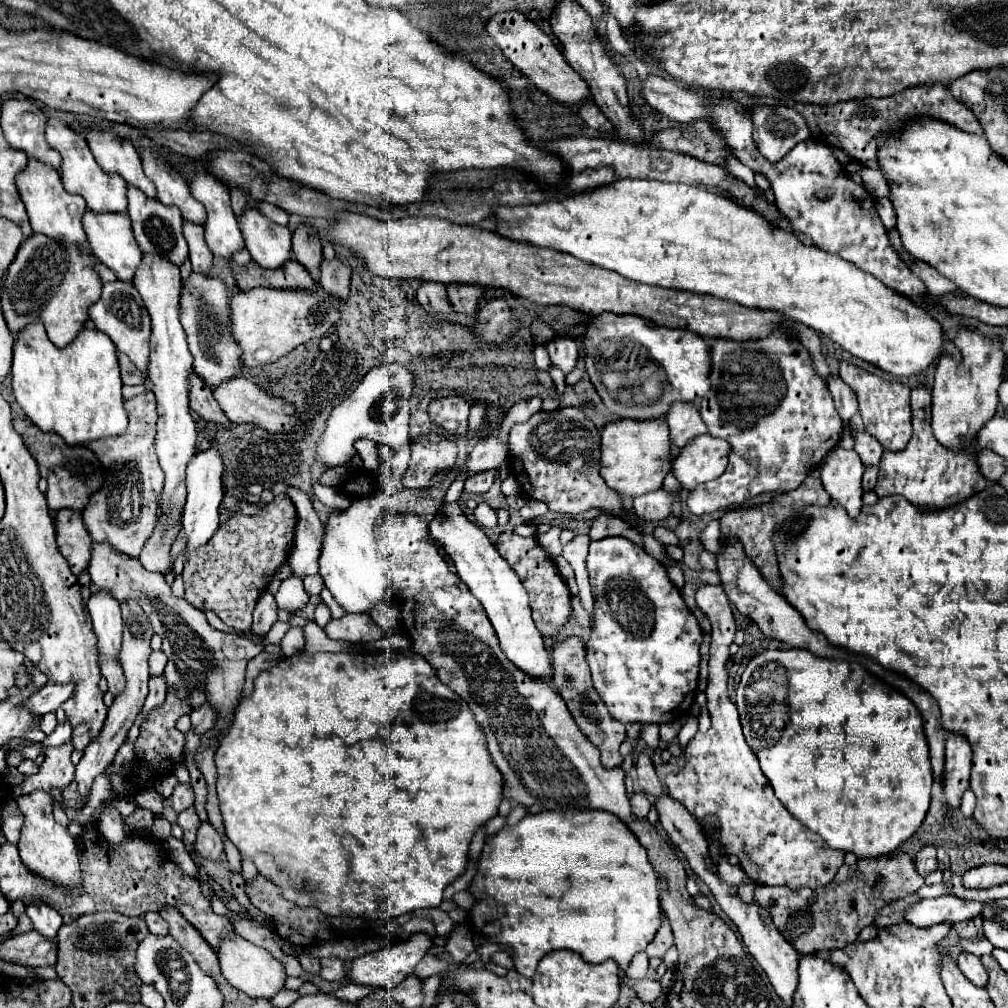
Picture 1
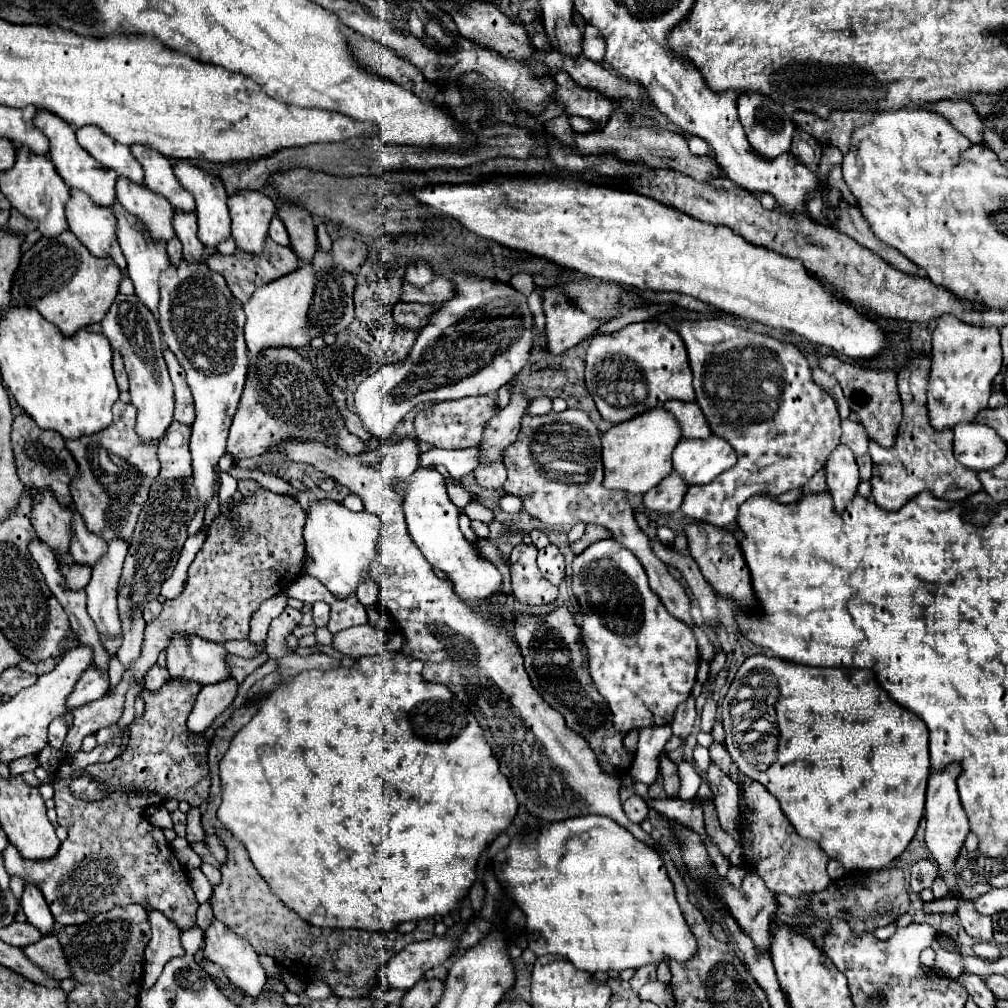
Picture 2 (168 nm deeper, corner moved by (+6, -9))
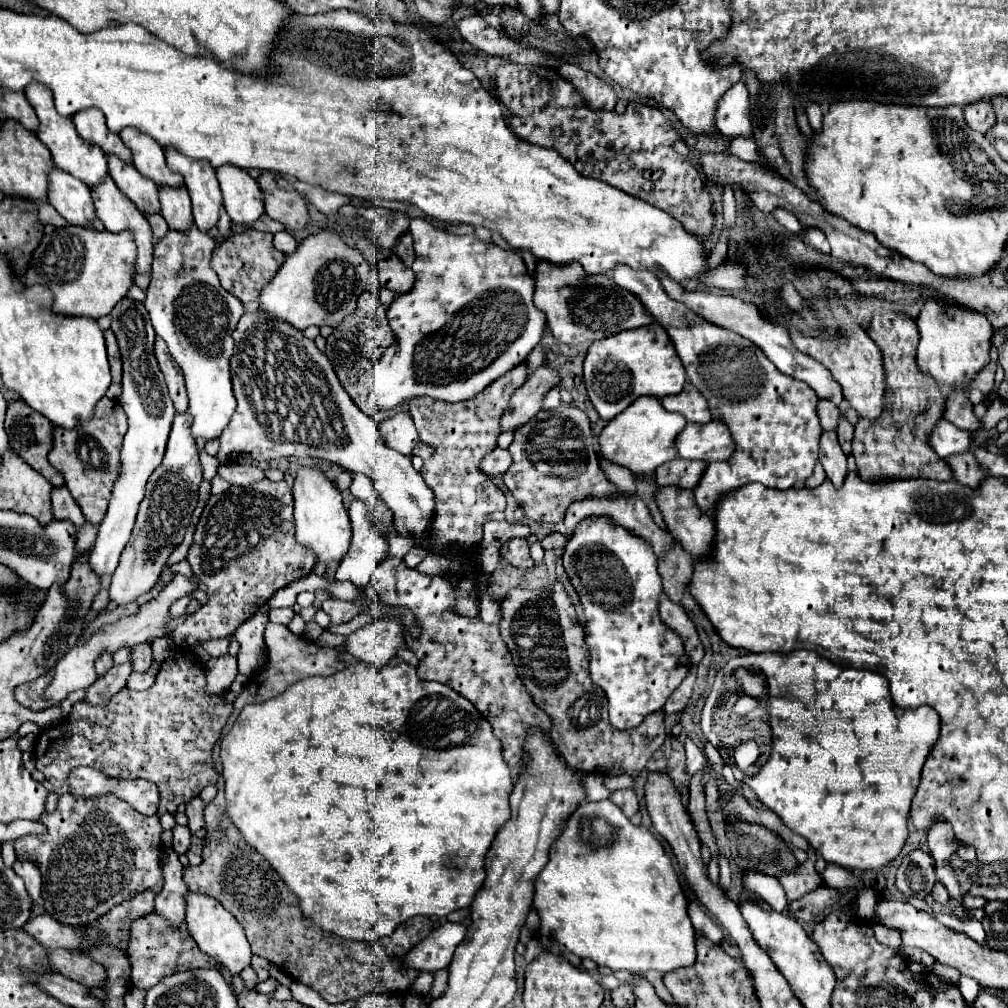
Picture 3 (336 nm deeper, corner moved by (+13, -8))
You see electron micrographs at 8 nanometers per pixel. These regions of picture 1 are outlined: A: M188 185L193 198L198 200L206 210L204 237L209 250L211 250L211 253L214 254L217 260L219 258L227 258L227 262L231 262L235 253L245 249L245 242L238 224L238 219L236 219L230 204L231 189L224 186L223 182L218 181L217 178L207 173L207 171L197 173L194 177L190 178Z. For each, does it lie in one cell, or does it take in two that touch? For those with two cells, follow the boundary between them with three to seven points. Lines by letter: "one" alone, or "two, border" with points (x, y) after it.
A: one

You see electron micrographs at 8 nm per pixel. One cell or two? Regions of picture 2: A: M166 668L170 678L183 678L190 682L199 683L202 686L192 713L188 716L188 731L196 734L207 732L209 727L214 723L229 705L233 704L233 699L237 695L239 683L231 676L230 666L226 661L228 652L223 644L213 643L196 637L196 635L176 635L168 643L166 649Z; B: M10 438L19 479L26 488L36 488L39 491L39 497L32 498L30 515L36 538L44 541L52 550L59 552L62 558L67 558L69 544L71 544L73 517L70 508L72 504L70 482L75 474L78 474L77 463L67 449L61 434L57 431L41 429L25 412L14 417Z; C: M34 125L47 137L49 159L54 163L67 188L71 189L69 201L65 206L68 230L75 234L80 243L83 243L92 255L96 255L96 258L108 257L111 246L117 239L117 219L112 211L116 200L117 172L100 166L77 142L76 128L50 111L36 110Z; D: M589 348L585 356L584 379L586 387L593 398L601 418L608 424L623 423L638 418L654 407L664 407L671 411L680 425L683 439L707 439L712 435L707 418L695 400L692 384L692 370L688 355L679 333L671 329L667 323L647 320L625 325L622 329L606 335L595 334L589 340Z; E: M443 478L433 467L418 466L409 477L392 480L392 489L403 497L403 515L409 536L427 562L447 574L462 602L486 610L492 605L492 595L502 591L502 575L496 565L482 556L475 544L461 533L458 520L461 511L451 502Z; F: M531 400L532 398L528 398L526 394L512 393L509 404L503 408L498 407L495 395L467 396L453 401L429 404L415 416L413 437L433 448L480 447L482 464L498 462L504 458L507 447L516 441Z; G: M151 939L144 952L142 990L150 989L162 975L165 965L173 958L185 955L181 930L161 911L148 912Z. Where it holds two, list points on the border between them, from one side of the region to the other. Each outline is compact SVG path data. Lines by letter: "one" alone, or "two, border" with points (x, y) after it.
A: two, border (230, 677), (216, 682), (202, 686)
B: two, border (36, 488), (45, 487), (49, 489), (60, 503), (69, 508)
C: two, border (71, 189), (80, 189), (97, 205), (109, 206), (111, 208)
D: two, border (694, 400), (684, 401), (671, 398), (661, 405)
E: one
F: two, border (500, 408), (486, 423), (480, 446)
G: one

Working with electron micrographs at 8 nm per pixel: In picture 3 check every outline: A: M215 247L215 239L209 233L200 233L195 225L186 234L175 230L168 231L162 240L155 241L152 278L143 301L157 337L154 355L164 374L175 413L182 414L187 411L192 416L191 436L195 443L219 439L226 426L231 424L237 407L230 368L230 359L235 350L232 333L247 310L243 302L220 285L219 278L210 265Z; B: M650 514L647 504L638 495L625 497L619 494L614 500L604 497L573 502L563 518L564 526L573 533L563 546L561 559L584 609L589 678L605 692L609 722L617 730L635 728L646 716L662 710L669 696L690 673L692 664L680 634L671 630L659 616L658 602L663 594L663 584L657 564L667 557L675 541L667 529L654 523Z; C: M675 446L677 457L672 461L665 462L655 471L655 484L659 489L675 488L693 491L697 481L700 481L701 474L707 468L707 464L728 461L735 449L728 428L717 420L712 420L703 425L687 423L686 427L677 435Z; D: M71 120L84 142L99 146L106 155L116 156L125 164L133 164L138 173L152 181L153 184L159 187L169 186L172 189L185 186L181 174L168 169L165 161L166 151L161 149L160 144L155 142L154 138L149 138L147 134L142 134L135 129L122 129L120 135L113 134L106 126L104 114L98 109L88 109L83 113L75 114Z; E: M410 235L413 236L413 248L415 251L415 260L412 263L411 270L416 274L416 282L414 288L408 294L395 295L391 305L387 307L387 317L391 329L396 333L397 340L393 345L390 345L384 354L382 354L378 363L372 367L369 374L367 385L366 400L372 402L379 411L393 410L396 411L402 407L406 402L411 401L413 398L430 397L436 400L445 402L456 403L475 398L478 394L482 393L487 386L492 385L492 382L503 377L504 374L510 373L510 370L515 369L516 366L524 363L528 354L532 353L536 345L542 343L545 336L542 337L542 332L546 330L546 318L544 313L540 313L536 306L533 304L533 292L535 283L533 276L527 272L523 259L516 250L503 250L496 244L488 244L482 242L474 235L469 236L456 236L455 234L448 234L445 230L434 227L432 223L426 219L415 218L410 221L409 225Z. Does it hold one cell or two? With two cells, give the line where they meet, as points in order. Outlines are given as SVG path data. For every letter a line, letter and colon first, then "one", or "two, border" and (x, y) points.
A: two, border (157, 337), (165, 343), (170, 356), (180, 368), (187, 395), (187, 410)
B: two, border (572, 530), (588, 516), (607, 515), (616, 524), (643, 539), (659, 560)
C: two, border (677, 457), (682, 457), (685, 460), (699, 460), (706, 464)
D: two, border (120, 135), (119, 138), (131, 152), (133, 163)
E: one

